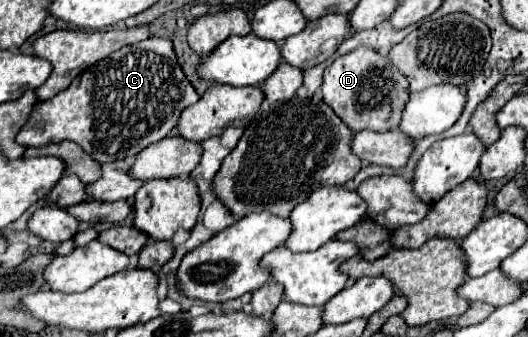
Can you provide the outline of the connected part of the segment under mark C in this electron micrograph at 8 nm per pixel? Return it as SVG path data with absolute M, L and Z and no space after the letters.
M146 38L138 44L124 46L118 52L112 52L108 58L96 62L80 76L76 76L76 80L72 80L66 90L58 92L50 100L36 104L24 128L16 134L16 142L20 146L46 146L52 142L70 140L84 148L84 152L88 152L96 162L112 162L136 156L146 146L168 136L178 122L178 112L194 104L198 98L200 96L186 80L176 62L172 42L168 38Z

